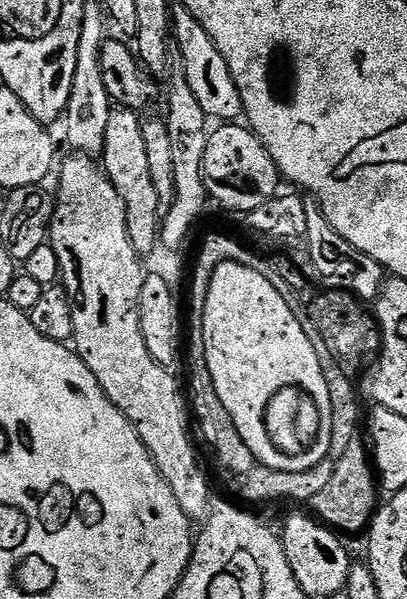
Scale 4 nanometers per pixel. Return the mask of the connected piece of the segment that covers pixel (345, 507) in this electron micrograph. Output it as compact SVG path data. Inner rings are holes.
M358 434L346 447L345 454L334 461L329 483L318 494L313 494L313 498L309 501L309 508L312 508L310 511L326 527L336 533L359 532L370 525L377 511L377 505L380 503L379 496L381 497L381 492L377 487L377 473L373 467L372 453L364 437Z

